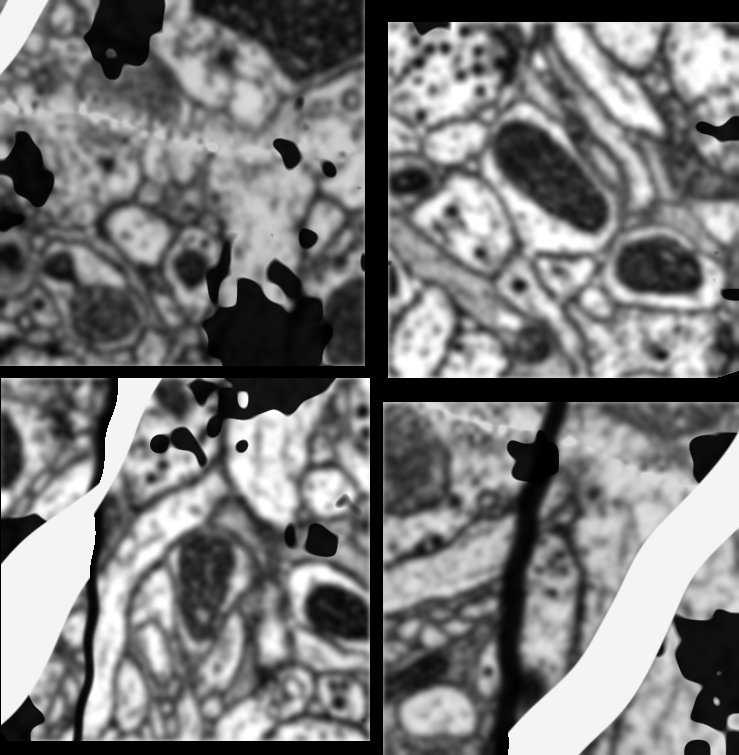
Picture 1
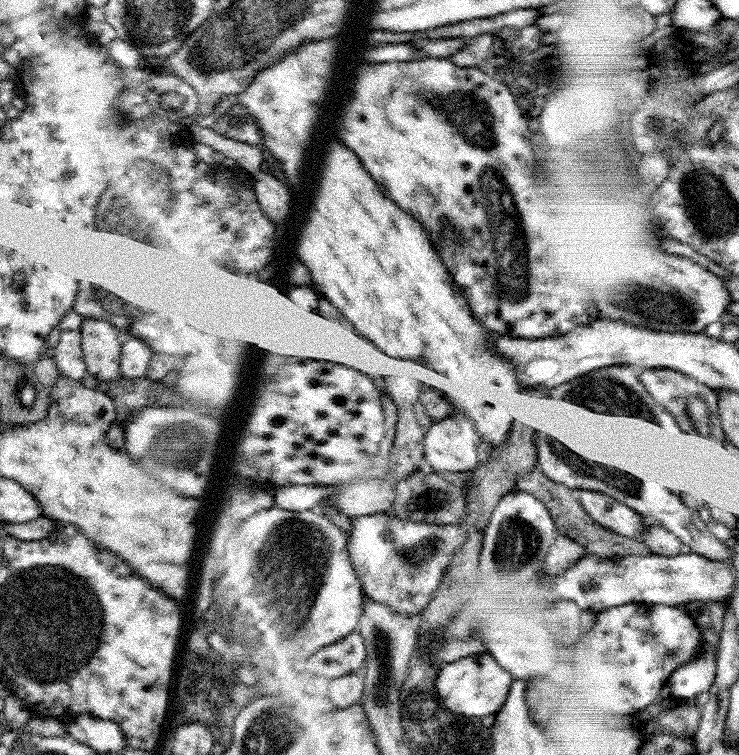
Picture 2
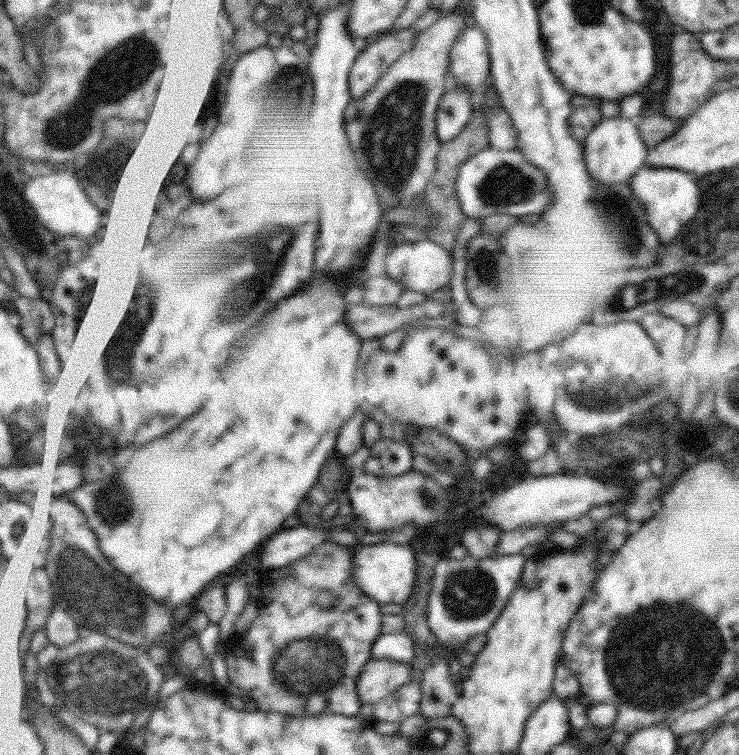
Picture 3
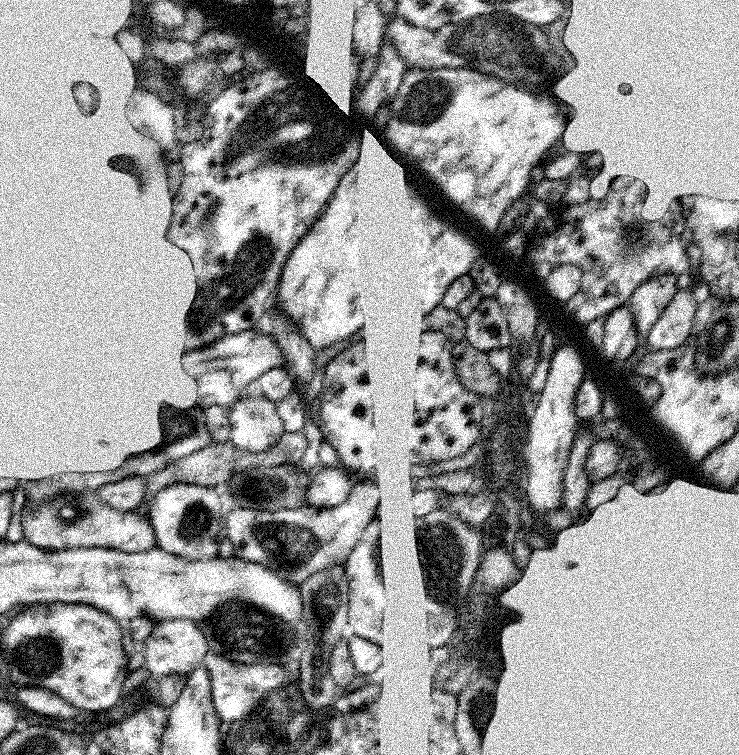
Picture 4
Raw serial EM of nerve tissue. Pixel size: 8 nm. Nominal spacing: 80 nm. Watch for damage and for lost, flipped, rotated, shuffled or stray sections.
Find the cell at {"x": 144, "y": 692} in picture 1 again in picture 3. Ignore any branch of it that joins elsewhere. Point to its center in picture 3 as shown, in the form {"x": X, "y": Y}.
{"x": 376, "y": 11}

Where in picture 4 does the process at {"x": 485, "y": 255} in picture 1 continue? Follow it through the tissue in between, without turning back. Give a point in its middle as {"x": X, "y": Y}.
{"x": 296, "y": 543}

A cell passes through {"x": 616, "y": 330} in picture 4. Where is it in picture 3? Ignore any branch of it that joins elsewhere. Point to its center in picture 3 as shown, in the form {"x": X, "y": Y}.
{"x": 398, "y": 646}

